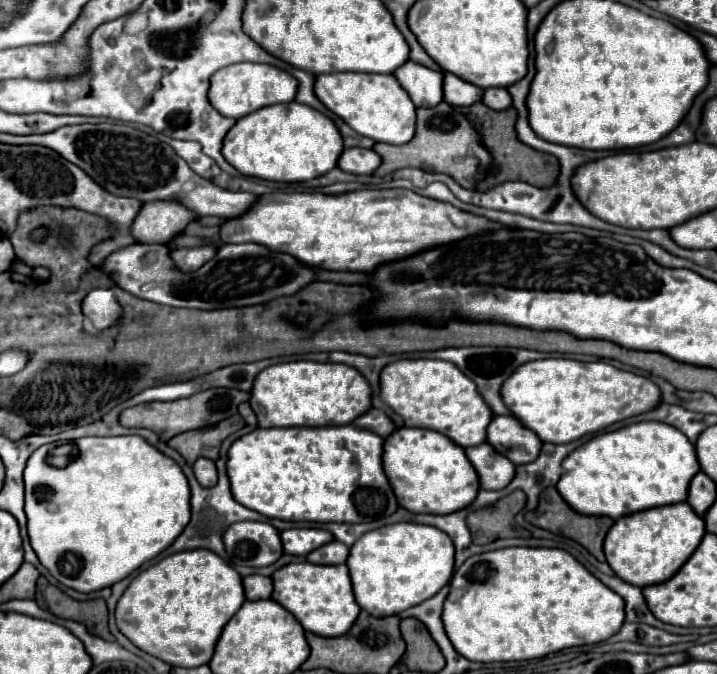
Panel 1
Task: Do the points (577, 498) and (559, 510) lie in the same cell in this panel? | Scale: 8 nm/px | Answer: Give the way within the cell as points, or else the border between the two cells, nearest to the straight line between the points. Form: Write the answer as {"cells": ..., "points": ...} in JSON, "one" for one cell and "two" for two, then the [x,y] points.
{"cells":"two","points":[[555,486],[558,489],[560,496],[562,496],[562,498],[576,512],[588,516],[609,516],[610,518],[613,518],[615,521]]}

